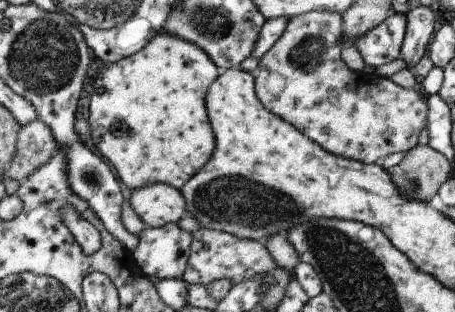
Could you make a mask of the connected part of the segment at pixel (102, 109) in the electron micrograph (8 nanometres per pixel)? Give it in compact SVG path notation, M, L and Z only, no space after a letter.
M169 32L158 33L141 51L104 66L99 73L88 115L93 141L132 191L159 182L182 189L216 153L217 138L208 112L208 91L219 78L219 66L197 43Z

